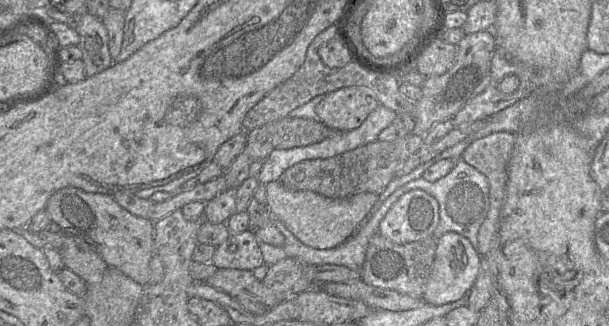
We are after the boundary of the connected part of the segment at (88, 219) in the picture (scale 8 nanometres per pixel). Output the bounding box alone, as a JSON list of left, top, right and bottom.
[45,187,154,286]

